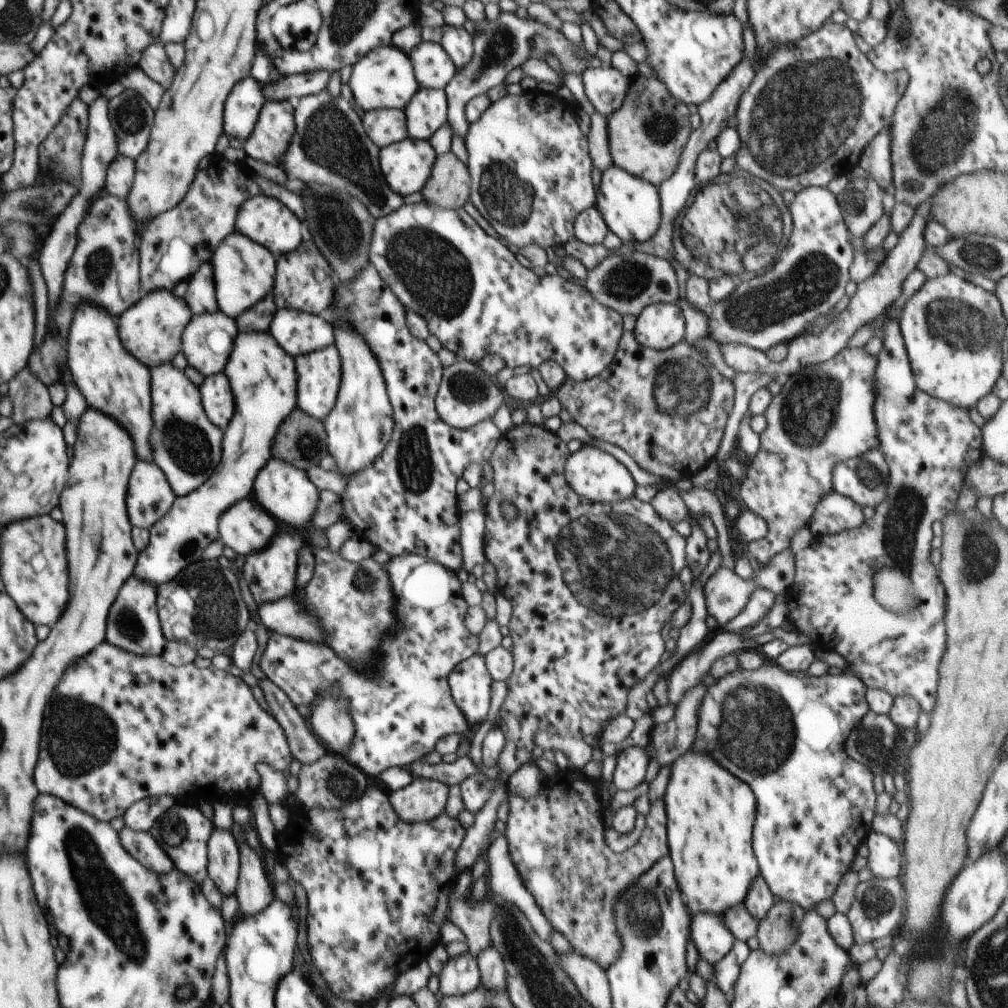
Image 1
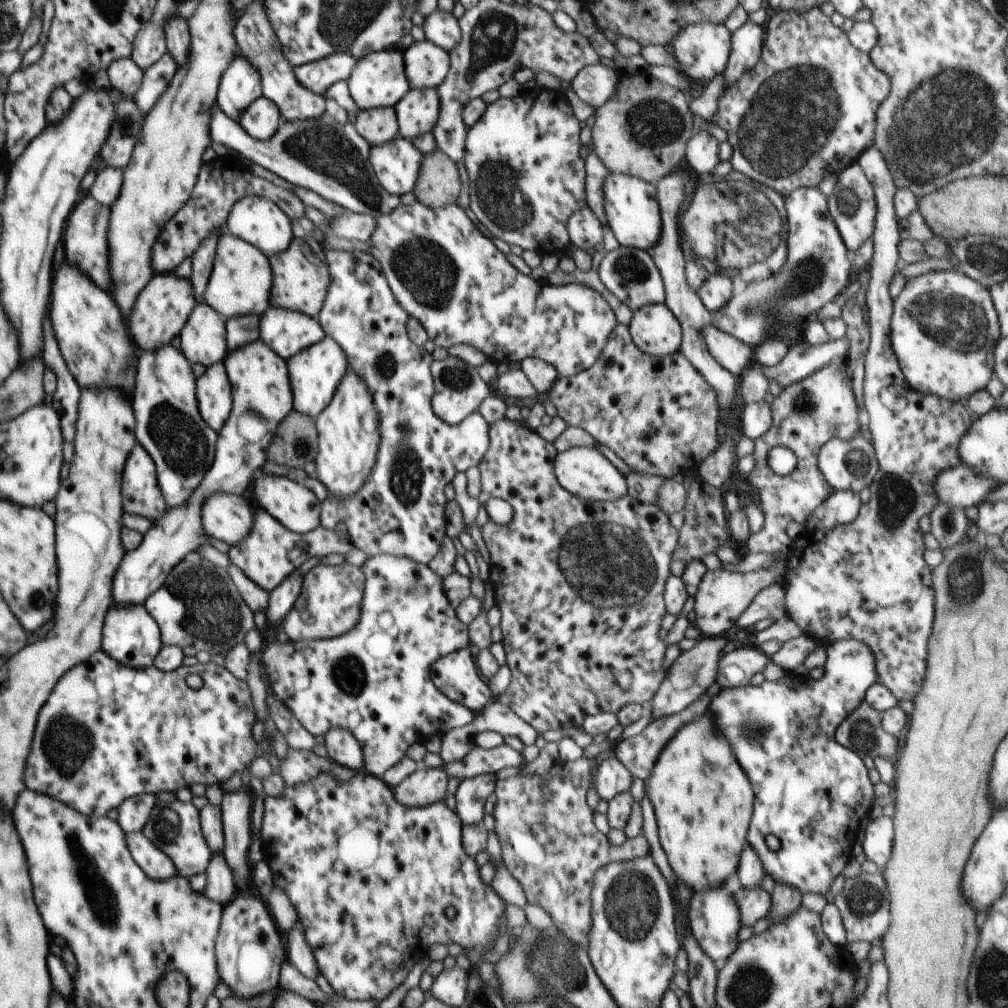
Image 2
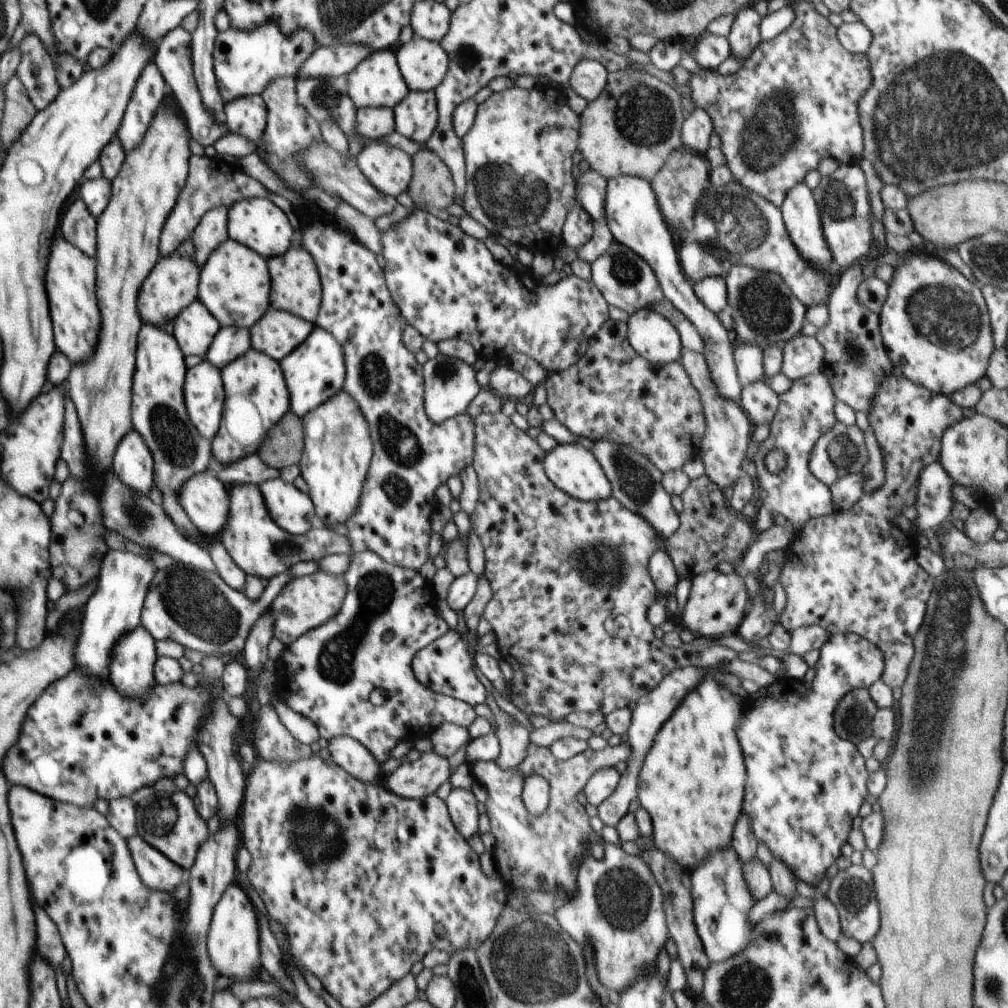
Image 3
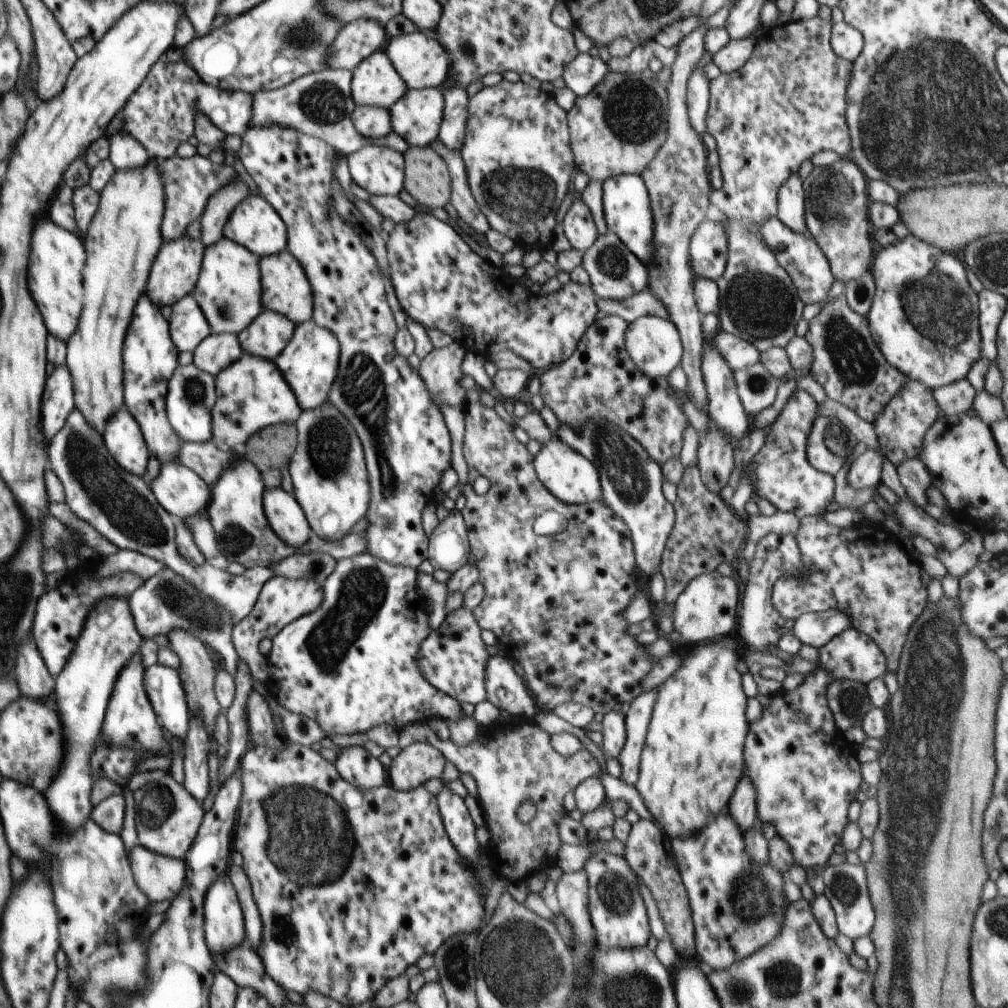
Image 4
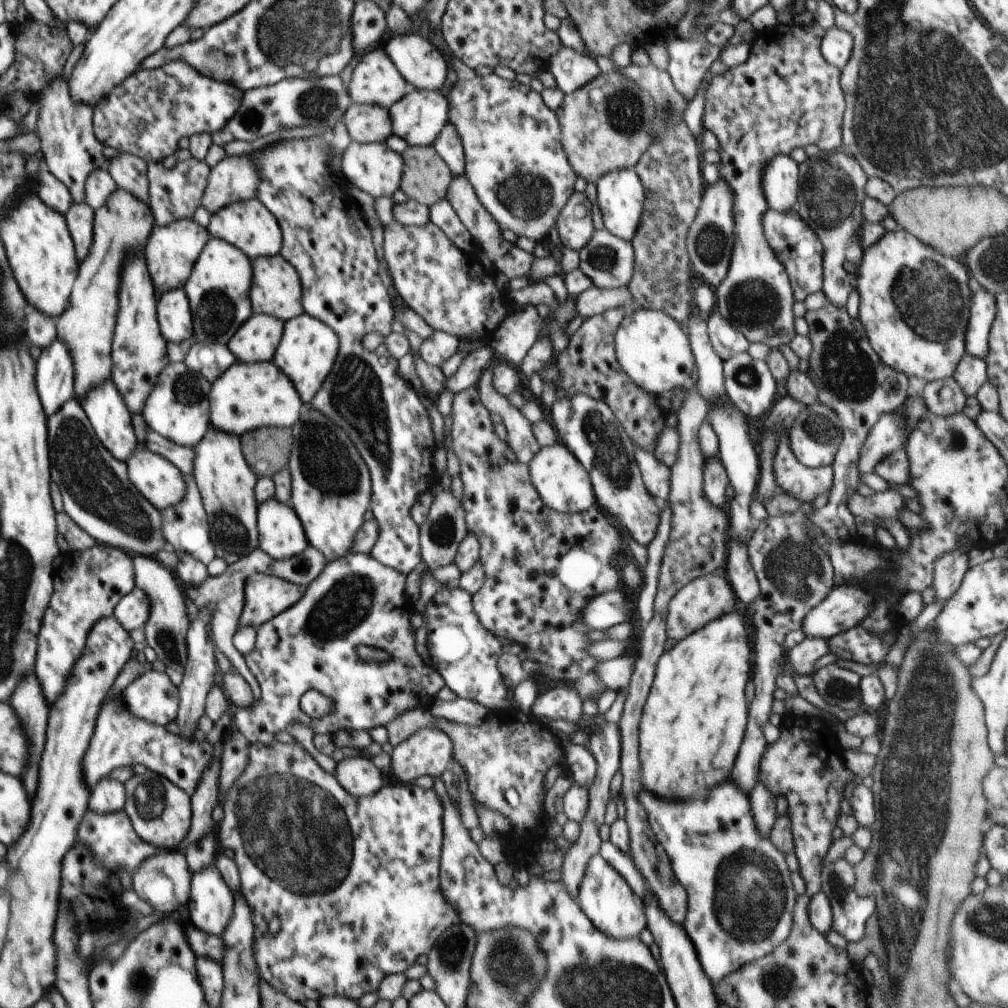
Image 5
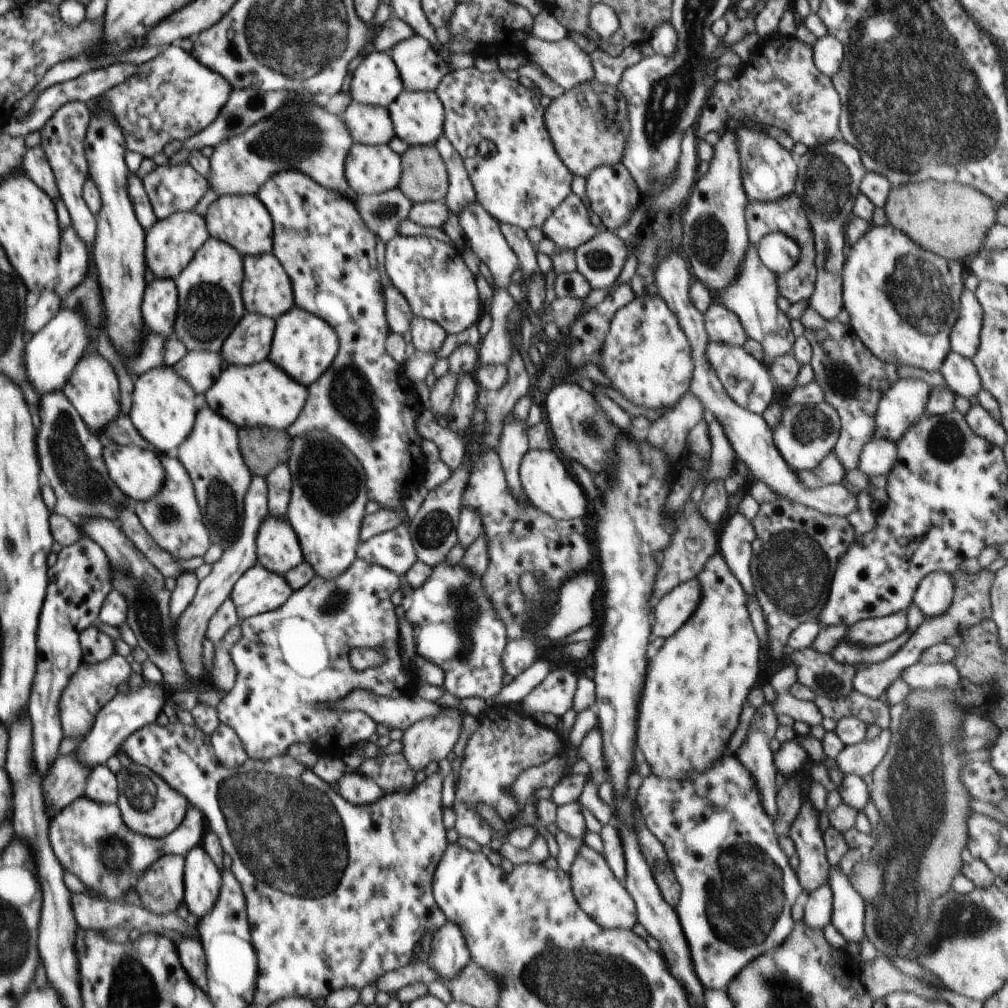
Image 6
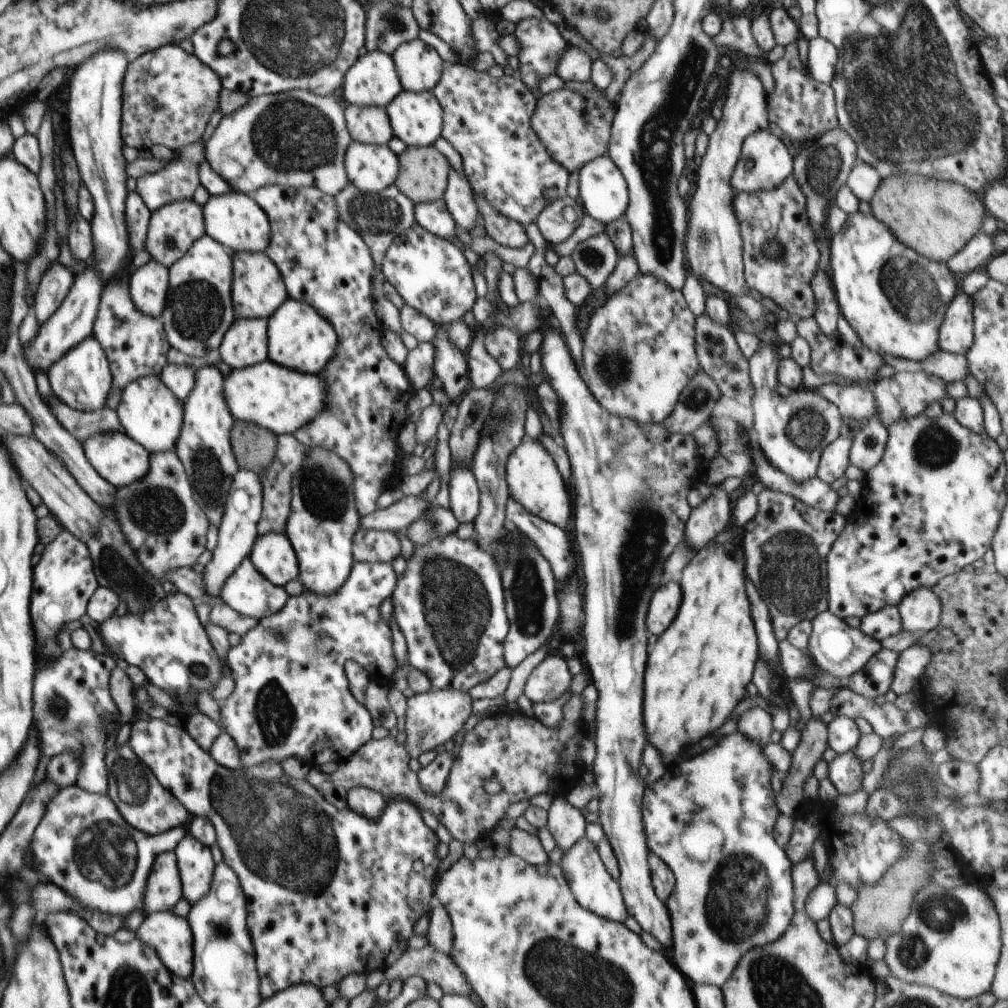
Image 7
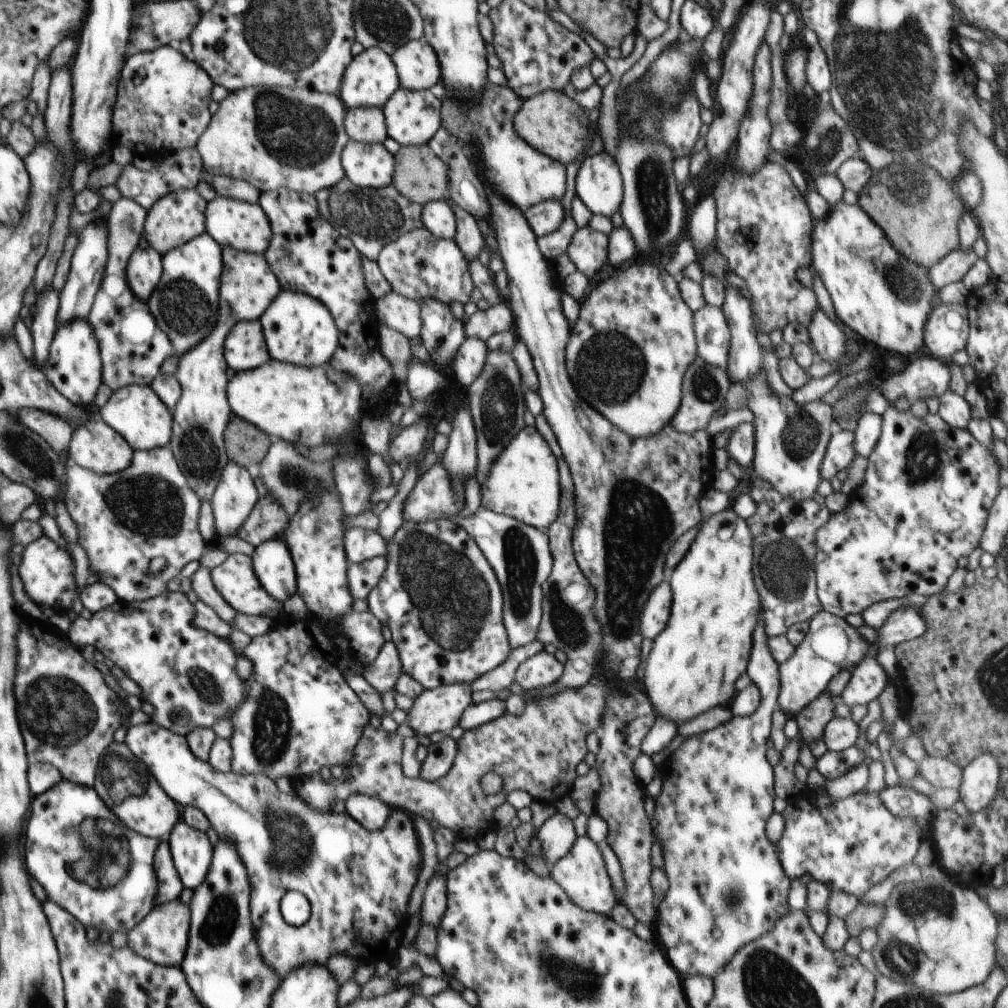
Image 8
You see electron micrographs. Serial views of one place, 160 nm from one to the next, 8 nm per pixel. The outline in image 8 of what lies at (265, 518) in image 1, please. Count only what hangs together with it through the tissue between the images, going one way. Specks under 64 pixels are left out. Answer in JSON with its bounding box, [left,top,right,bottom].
[67,416,134,475]

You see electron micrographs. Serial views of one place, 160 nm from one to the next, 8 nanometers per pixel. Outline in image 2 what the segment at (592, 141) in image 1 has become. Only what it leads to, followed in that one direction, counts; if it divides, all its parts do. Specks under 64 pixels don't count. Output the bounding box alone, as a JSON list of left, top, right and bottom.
[585,150,610,224]

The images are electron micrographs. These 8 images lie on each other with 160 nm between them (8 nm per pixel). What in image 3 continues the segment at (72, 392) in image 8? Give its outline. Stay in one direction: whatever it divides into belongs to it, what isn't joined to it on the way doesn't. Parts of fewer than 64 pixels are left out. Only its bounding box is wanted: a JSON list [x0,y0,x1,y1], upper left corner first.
[112,429,154,496]

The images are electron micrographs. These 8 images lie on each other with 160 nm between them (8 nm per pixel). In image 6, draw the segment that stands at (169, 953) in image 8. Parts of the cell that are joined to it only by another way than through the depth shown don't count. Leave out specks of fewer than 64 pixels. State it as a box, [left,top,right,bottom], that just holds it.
[177,936,208,992]

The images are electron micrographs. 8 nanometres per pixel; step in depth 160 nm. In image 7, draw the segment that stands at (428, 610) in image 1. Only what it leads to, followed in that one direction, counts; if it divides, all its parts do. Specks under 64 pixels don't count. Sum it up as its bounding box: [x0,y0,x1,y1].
[219,561,398,768]

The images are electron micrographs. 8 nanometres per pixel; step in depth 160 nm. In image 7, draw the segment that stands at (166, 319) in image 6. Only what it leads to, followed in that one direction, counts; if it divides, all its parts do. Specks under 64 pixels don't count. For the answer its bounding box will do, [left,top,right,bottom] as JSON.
[129,260,169,318]

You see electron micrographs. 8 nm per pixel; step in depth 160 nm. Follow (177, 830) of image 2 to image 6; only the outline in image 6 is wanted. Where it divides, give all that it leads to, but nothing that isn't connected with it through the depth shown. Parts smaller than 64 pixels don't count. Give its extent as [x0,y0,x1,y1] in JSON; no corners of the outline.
[116,762,190,839]

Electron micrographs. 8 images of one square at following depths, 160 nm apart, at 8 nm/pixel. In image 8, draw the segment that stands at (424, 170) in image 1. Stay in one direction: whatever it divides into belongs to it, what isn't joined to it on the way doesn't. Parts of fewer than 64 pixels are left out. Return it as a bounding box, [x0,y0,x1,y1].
[341,139,395,190]

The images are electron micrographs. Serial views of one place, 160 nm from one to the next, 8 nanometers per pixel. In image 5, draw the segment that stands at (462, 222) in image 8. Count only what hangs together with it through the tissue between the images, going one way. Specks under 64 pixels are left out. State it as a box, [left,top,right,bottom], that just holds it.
[433,121,465,175]

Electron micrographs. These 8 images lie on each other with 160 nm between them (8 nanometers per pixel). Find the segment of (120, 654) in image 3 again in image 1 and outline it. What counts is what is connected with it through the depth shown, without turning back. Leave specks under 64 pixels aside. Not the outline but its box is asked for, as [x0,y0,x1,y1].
[106,575,167,655]

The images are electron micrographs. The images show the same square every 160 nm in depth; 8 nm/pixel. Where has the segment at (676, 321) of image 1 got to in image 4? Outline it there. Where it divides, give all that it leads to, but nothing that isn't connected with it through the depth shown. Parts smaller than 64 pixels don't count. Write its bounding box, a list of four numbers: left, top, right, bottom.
[625,315,683,378]

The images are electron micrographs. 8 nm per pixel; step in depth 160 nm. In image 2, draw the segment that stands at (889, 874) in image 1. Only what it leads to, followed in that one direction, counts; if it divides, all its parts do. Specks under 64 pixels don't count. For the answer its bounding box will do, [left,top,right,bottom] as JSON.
[863,815,895,870]

